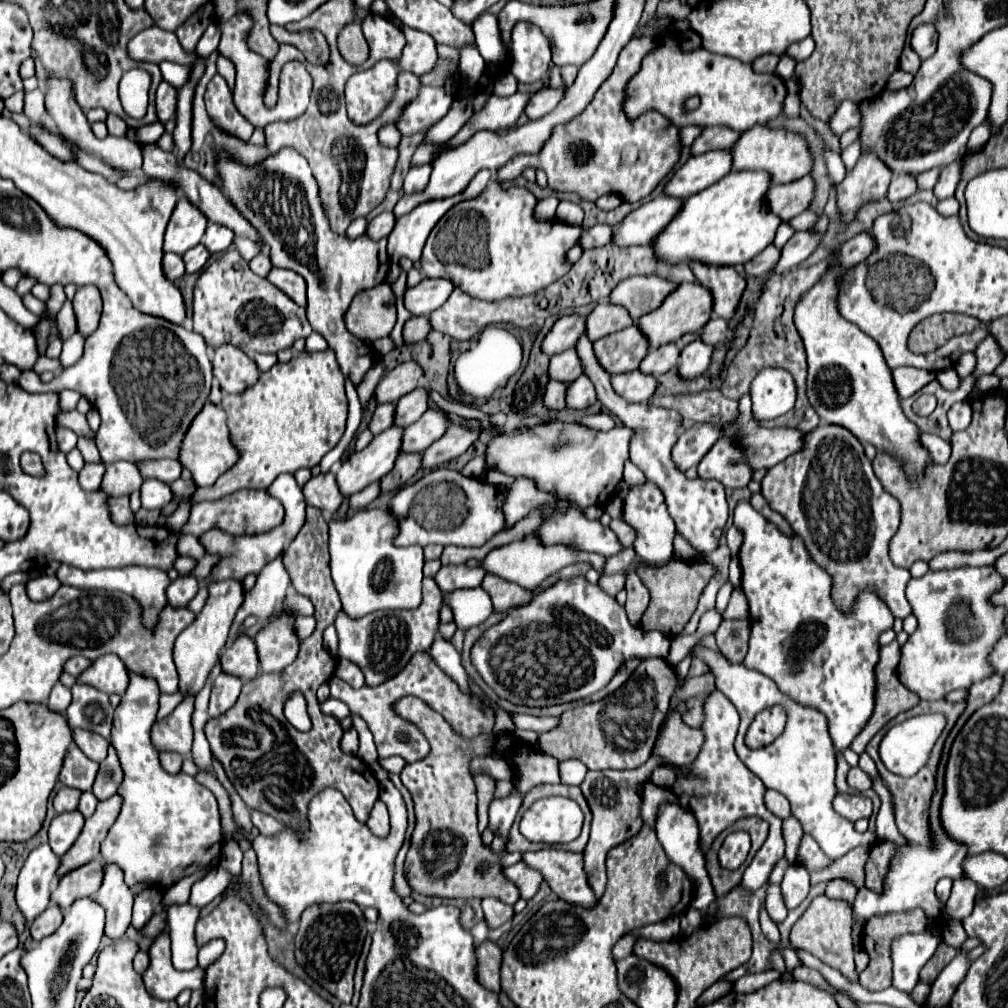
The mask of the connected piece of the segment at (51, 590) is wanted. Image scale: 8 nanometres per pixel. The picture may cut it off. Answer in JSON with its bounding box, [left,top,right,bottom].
[25,576,61,600]

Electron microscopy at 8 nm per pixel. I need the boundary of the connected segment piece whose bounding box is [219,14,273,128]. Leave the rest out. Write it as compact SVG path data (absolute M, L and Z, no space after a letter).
M237 14L229 22L221 24L221 30L223 30L223 36L221 36L219 52L227 60L231 60L235 64L235 70L237 70L237 82L235 82L235 90L233 90L233 104L235 104L235 108L239 108L239 112L241 112L241 116L245 116L245 120L251 120L251 124L255 124L257 128L263 128L265 124L269 124L273 120L271 112L263 104L263 92L265 92L265 84L267 84L267 66L269 66L269 62L263 56L251 52L245 44L247 32L251 30L249 16Z

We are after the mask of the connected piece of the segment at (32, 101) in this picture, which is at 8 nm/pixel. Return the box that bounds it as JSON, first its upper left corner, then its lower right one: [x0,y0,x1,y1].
[25,90,55,132]

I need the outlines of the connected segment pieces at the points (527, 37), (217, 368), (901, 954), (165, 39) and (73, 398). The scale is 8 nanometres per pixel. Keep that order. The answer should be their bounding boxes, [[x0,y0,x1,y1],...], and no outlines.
[[509,22,551,84],[213,344,259,394],[893,924,941,992],[127,26,195,64],[59,390,79,412]]

